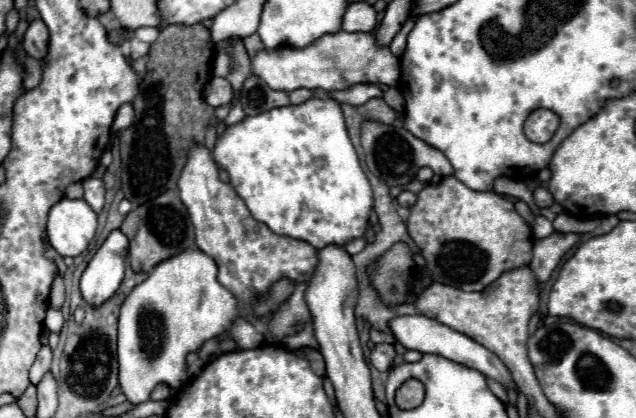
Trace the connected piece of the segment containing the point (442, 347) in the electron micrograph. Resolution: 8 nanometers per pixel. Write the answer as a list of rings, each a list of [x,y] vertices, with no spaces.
[[[424,314],[396,316],[396,318],[392,318],[388,322],[388,326],[390,326],[396,342],[402,344],[406,350],[418,350],[422,354],[440,354],[440,356],[444,356],[448,360],[454,360],[454,362],[460,362],[460,364],[466,364],[470,368],[476,368],[476,370],[484,372],[488,378],[498,380],[504,388],[512,386],[512,376],[510,376],[508,368],[504,366],[504,362],[494,352],[490,352],[488,348],[484,348],[482,344],[478,344],[470,336],[464,336],[462,332],[456,332],[456,330],[448,328],[446,324],[440,324],[434,318],[428,318]]]

